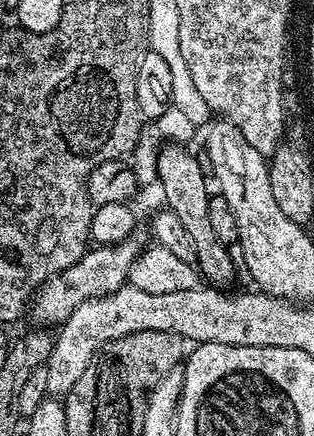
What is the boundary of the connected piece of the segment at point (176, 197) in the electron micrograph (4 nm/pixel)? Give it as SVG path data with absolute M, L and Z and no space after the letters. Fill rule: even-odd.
M173 142L160 146L157 183L158 186L163 186L163 199L167 202L164 203L166 210L177 213L177 218L181 220L181 225L185 225L189 237L193 237L194 266L200 276L210 286L227 289L235 279L235 263L231 260L230 253L227 252L230 251L228 244L217 239L216 234L213 233L212 223L209 221L211 195L209 190L207 191L208 176L205 174L204 164L202 162L199 164L187 150L186 146ZM203 171L205 176L203 176Z

